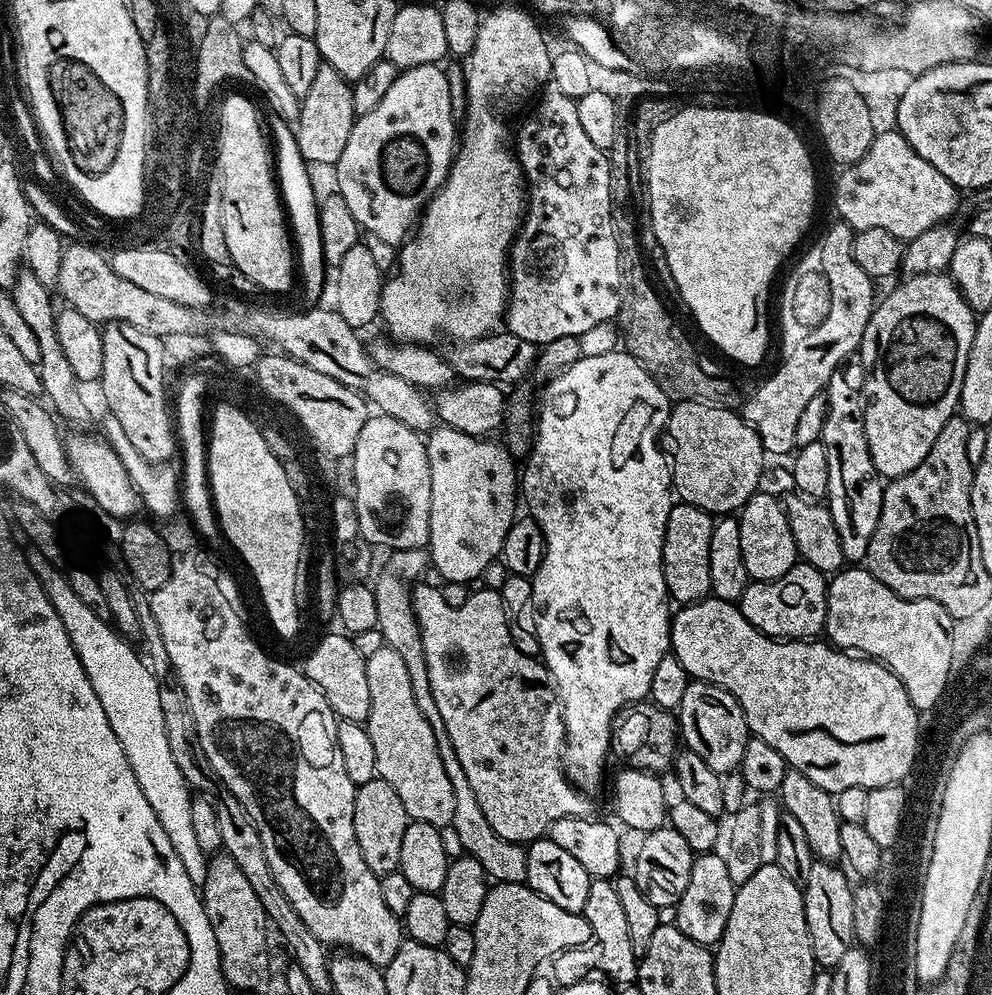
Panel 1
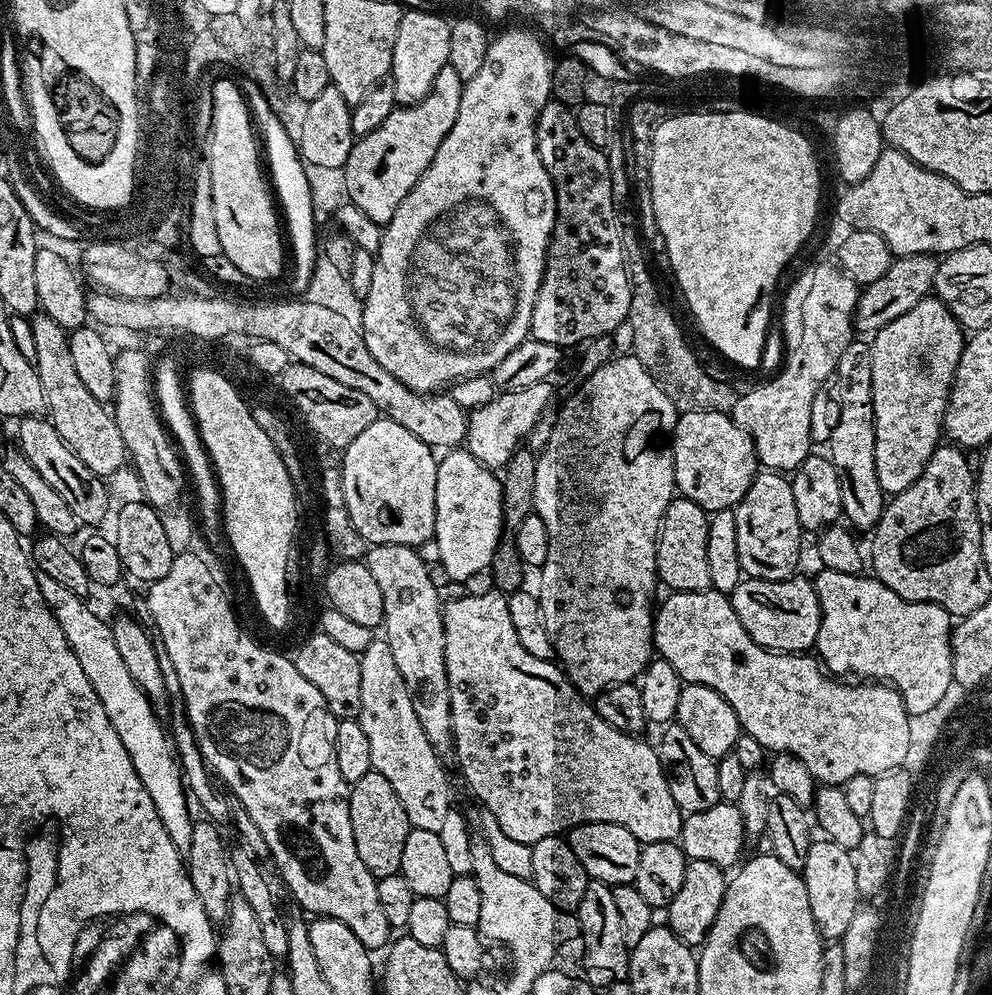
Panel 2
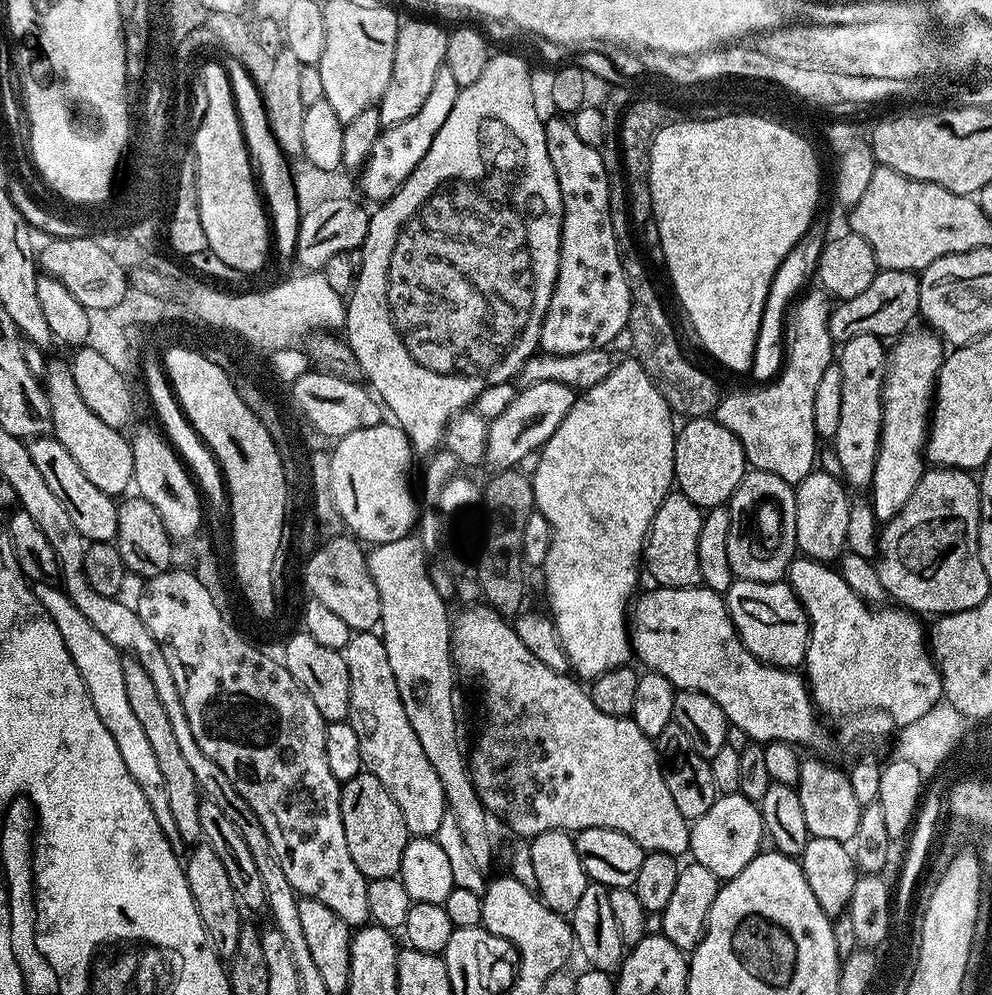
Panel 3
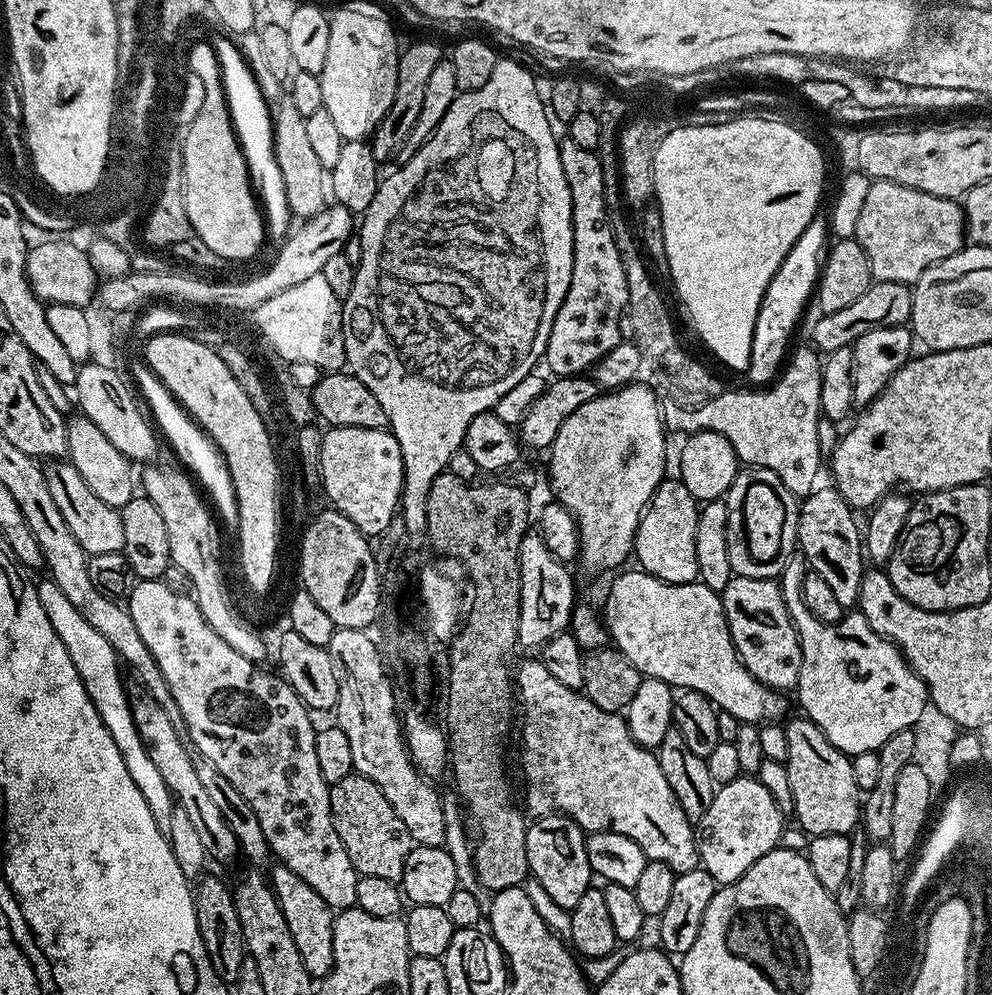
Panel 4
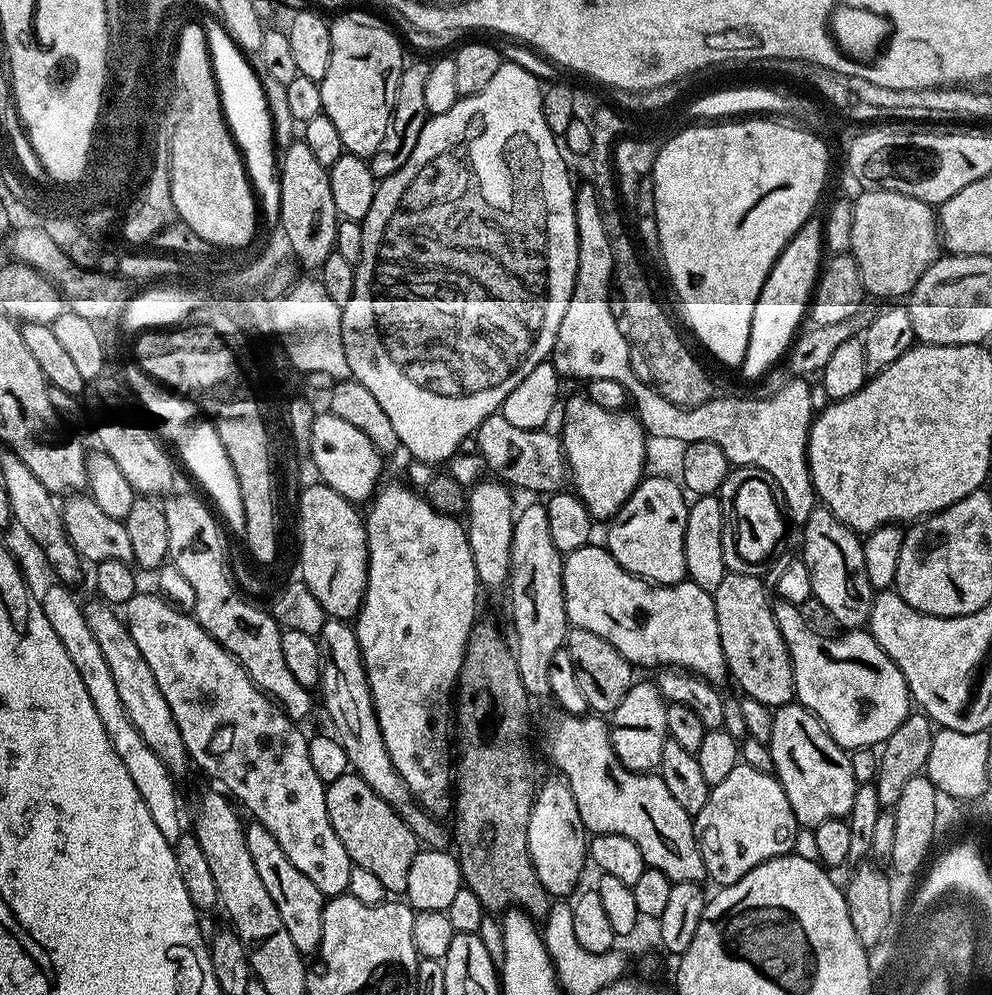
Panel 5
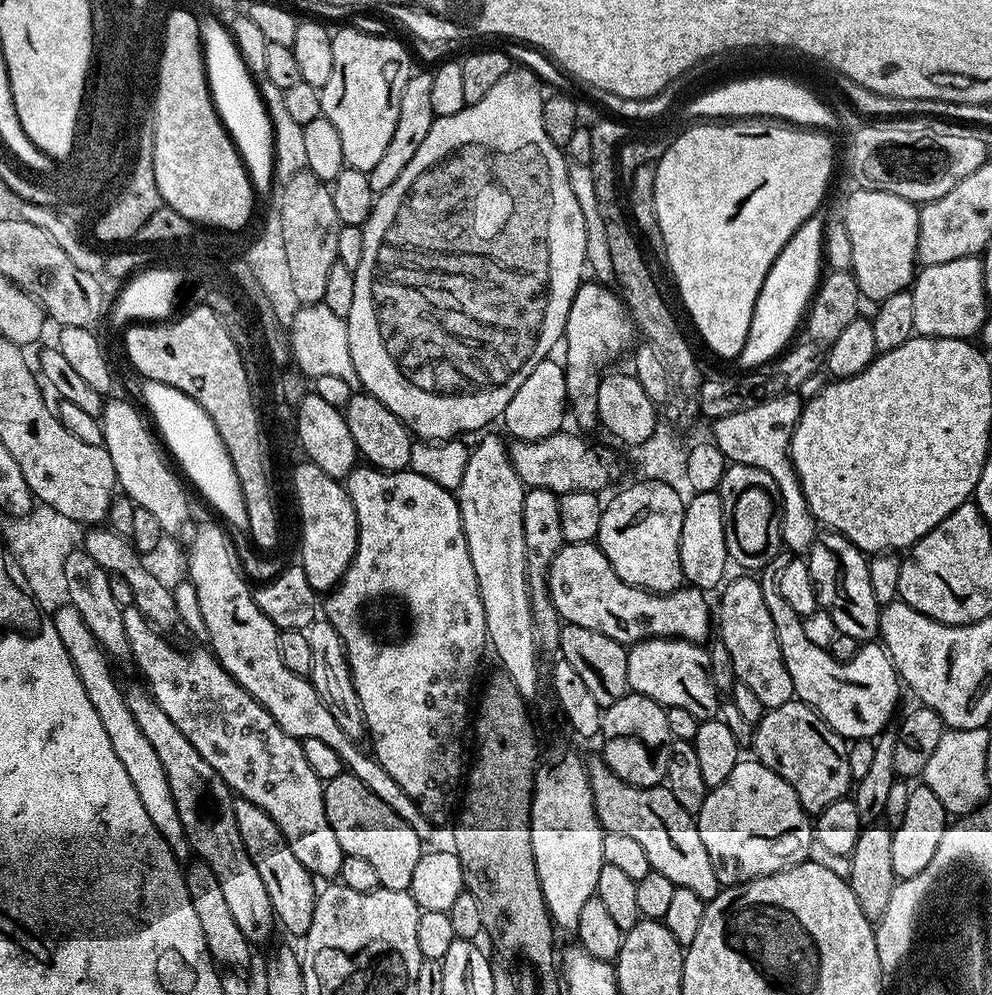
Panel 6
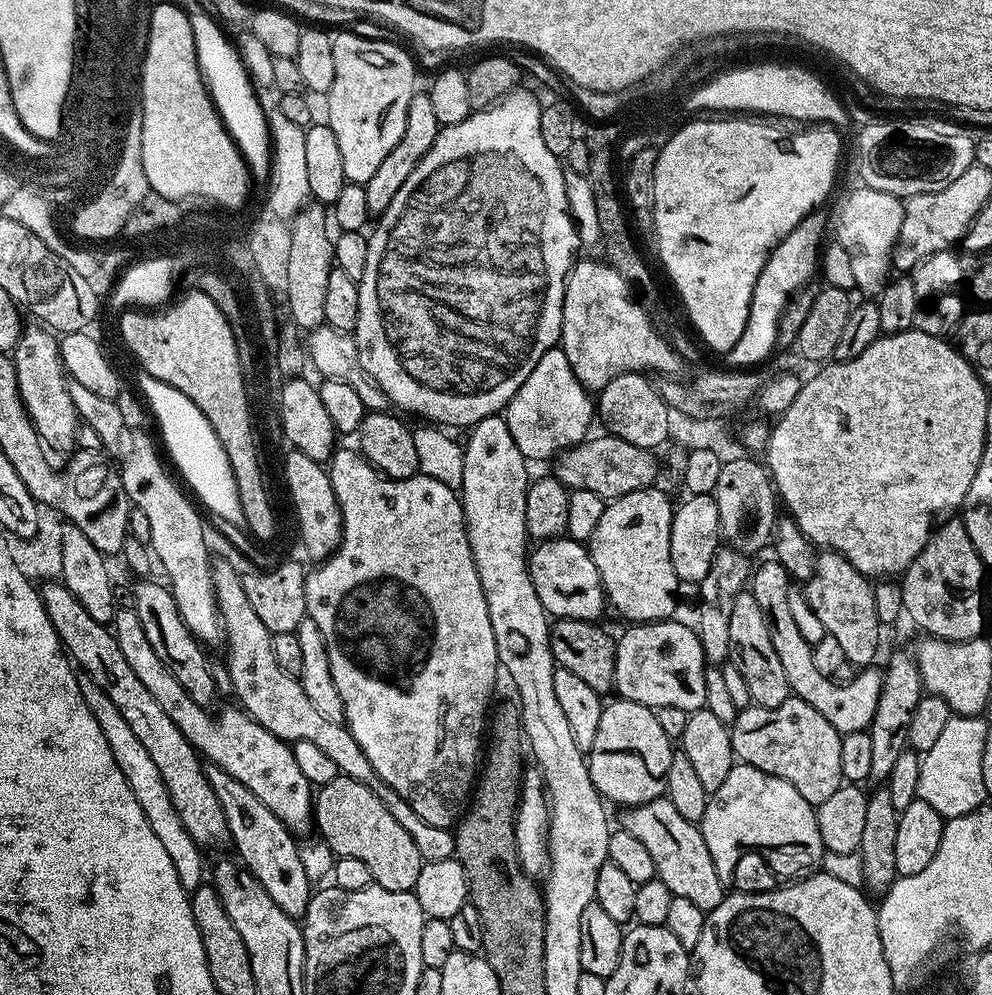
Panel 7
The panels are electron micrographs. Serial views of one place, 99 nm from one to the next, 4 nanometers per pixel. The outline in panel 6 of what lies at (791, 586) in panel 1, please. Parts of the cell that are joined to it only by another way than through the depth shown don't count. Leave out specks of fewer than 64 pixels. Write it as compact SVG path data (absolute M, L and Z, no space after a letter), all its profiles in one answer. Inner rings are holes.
M740 574L737 580L729 579L723 585L723 590L720 596L718 640L726 646L726 650L730 650L730 662L736 671L736 680L750 686L750 691L757 696L758 702L764 704L765 709L790 702L794 698L790 670L786 670L786 662L782 662L782 650L778 646L770 610L766 610L766 598L762 594L759 579L752 574Z

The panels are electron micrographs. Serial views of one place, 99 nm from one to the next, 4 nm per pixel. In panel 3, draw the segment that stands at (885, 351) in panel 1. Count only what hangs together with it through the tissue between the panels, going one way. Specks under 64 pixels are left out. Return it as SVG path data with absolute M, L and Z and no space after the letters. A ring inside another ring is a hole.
M909 330L891 345L888 373L884 379L884 417L880 431L880 449L876 455L872 495L872 512L887 522L906 506L914 486L926 471L926 445L932 405L936 394L936 376L944 365L946 345L935 332Z

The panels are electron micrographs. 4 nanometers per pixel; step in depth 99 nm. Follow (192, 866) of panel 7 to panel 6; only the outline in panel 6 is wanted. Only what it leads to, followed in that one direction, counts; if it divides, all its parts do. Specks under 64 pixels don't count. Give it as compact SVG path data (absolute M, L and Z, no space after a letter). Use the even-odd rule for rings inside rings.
M62 605L51 613L50 619L54 630L58 630L58 638L62 638L62 646L66 646L70 654L70 662L74 662L74 670L78 670L78 678L82 678L82 686L110 738L110 746L114 746L114 754L118 754L126 775L130 777L130 782L134 782L134 790L138 790L138 799L141 800L146 814L150 814L150 822L154 822L158 834L162 834L177 860L187 861L190 847L184 836L181 819L178 818L178 810L174 806L174 794L170 794L166 770L162 770L162 762L159 761L158 754L154 754L154 746L150 746L146 734L138 730L138 722L134 722L134 714L130 714L130 706L126 706L124 691L121 685L116 685L116 680L112 677L112 670L108 666L109 657L94 638L94 634L90 634L86 622L82 622L82 614L78 614L74 605Z

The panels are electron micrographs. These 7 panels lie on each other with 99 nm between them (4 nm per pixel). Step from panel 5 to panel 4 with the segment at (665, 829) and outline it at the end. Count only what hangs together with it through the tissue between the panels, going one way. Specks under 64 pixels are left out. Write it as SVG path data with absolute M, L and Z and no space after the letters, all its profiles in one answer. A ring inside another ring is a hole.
M540 658L521 662L520 669L517 667L514 672L514 688L518 693L519 707L520 704L524 707L524 725L520 728L520 768L524 771L525 805L523 804L523 807L529 817L539 818L557 814L569 816L579 828L583 828L588 834L593 832L626 834L626 838L630 838L630 842L638 842L638 846L649 860L666 862L666 866L670 866L670 870L674 870L677 874L697 868L700 862L700 851L696 848L697 829L694 827L693 821L686 818L682 806L678 806L678 798L674 798L674 790L670 790L670 782L666 782L666 774L662 774L659 755L655 751L640 746L640 743L630 734L628 721L621 713L602 710L598 706L594 706L594 702L590 702L590 698L584 695L583 691L570 686L562 686L562 682L558 682L558 678L554 678L554 674L550 674L550 670L546 670L543 659Z

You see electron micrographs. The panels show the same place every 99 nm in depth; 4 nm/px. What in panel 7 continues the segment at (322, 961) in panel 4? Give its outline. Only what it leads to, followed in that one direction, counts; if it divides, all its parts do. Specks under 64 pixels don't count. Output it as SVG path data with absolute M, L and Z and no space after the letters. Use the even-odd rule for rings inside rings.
M210 764L205 767L207 781L214 789L214 794L222 803L226 826L229 827L230 844L236 847L235 855L239 863L260 883L262 890L274 898L274 902L287 916L303 917L314 895L314 886L306 878L302 867L300 844L297 837L288 831L288 827L274 815L273 811L252 791L247 790L242 782L231 778L220 767Z

